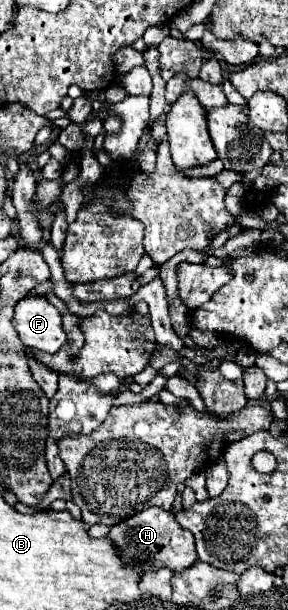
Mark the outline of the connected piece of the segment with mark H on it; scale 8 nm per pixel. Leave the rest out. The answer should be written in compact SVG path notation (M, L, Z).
M150 508L124 522L118 522L116 526L112 526L108 538L116 544L120 558L132 566L142 566L142 568L166 566L174 572L182 572L198 560L194 548L194 536L184 528L180 528L174 516L162 508Z

